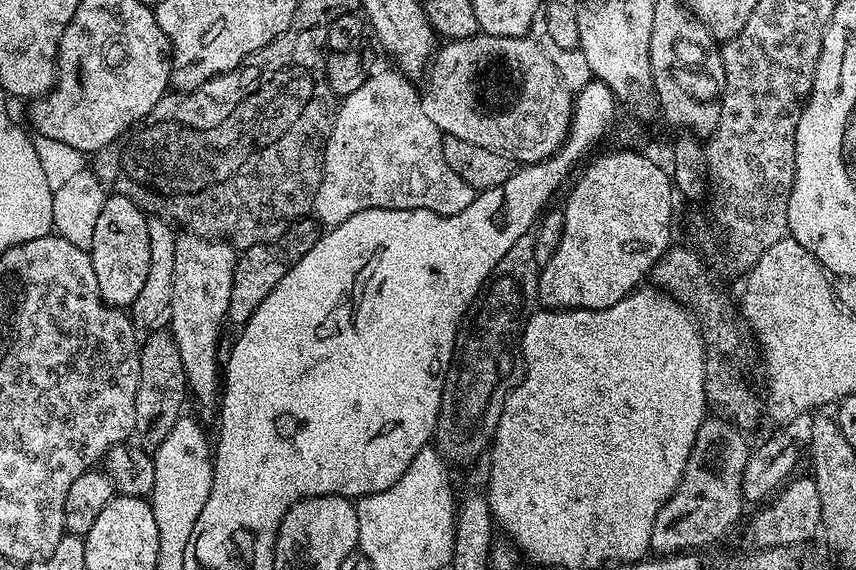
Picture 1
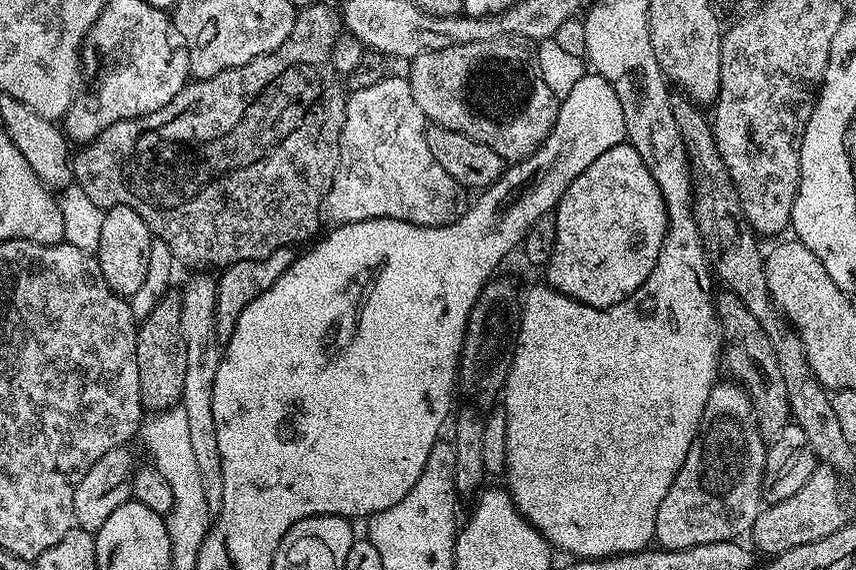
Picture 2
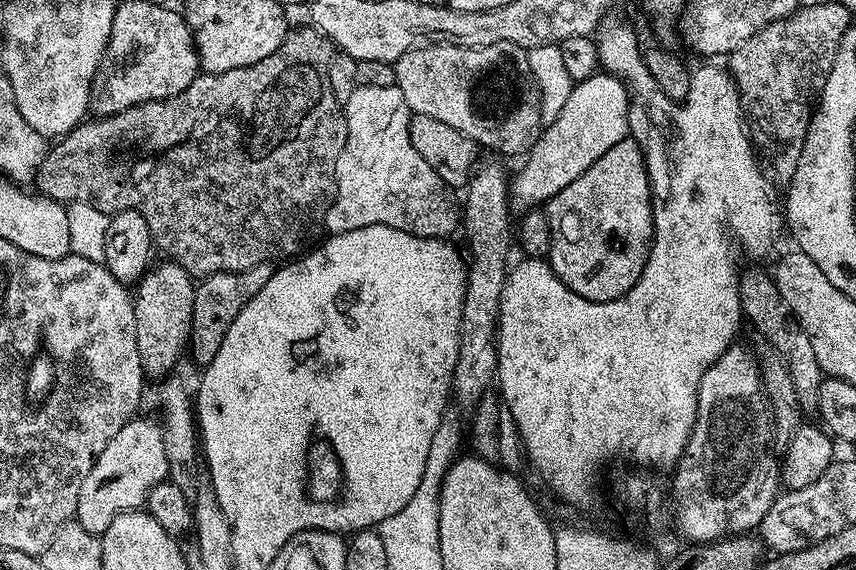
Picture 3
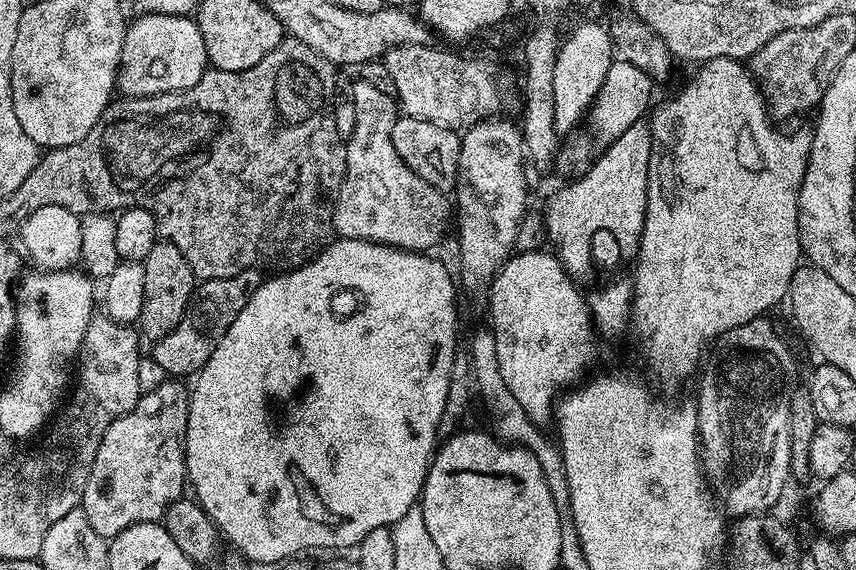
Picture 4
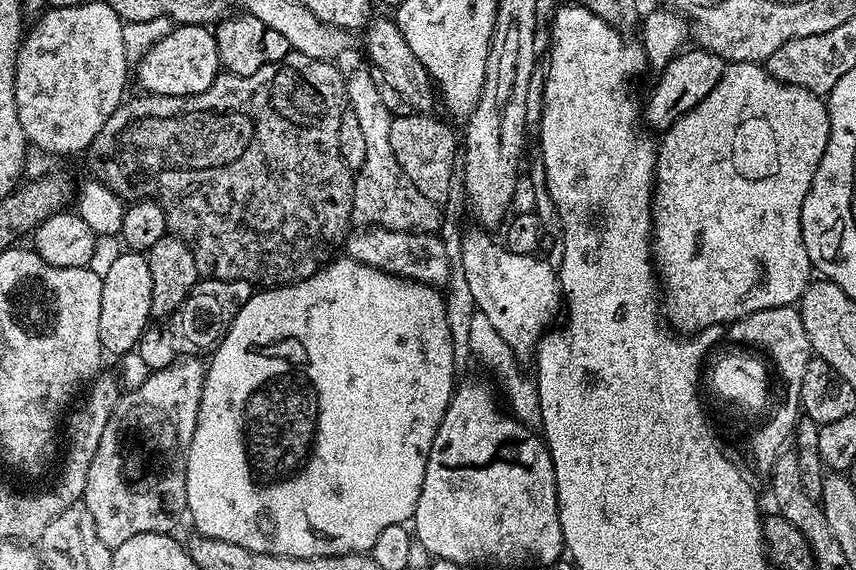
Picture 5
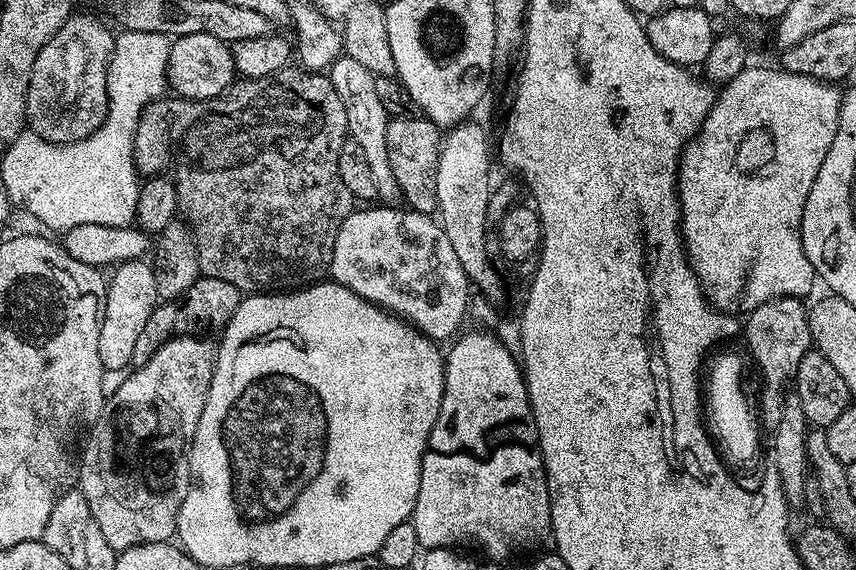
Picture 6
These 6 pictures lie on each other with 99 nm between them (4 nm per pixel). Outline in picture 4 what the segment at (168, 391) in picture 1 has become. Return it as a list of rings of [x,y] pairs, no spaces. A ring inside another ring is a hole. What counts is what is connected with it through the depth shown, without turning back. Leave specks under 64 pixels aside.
[[[161,239],[153,244],[142,265],[145,270],[145,300],[138,328],[145,337],[149,336],[149,341],[155,342],[161,336],[170,334],[174,326],[178,326],[184,311],[188,309],[188,303],[192,301],[192,293],[196,291],[198,281],[192,273],[190,262],[186,262],[186,257],[182,255],[182,250],[178,250],[178,246],[169,240]]]

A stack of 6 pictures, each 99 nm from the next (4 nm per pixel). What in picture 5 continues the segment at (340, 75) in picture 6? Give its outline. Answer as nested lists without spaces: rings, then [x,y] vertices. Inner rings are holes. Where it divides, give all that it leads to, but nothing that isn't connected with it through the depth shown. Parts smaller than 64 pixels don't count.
[[[367,67],[347,73],[346,104],[351,119],[352,116],[356,119],[360,140],[364,143],[364,161],[360,164],[360,173],[355,173],[352,185],[351,223],[356,226],[389,228],[392,231],[435,233],[440,227],[441,205],[430,202],[430,198],[422,198],[406,174],[402,174],[394,158],[394,150],[390,150],[390,122],[393,115],[386,110]]]

